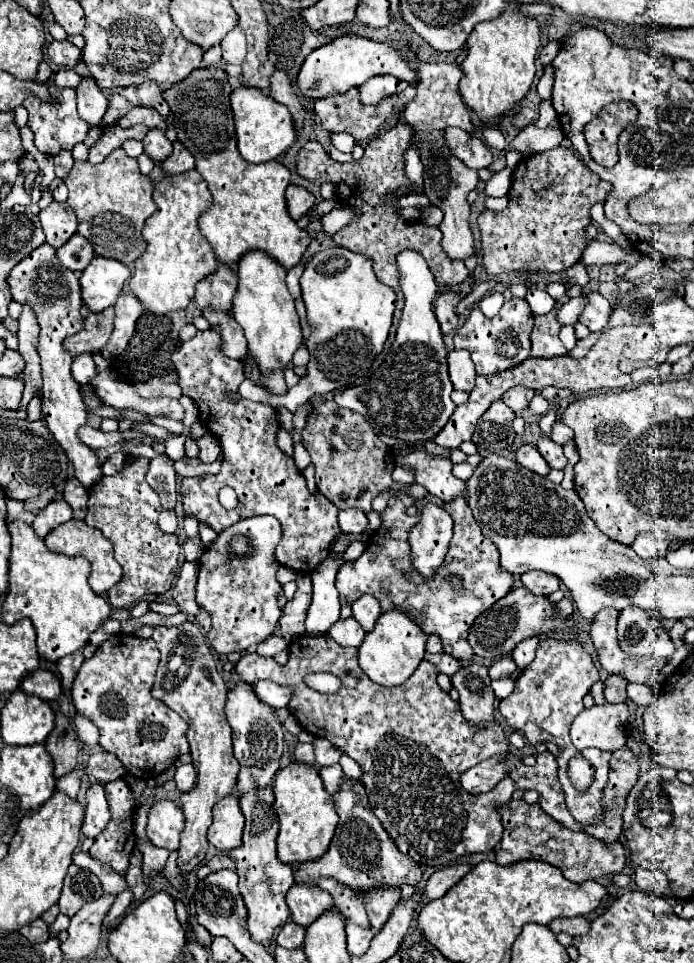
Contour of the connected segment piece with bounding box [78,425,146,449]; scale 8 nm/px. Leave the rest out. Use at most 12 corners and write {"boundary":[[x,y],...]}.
{"boundary":[[82,427],[78,437],[92,449],[112,447],[118,441],[142,439],[146,434],[134,429],[102,433]]}

